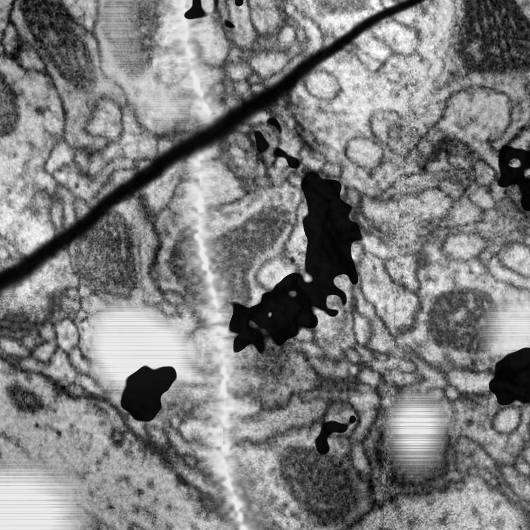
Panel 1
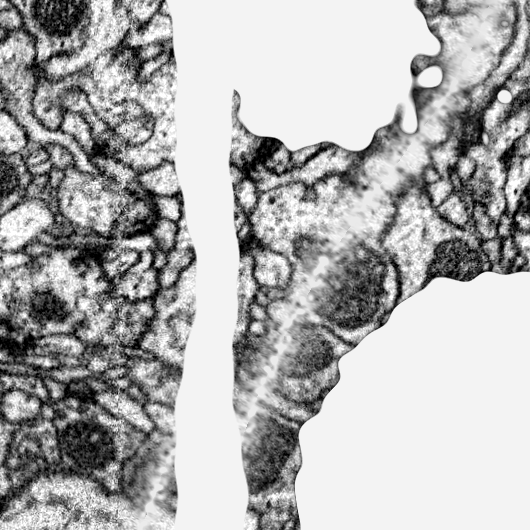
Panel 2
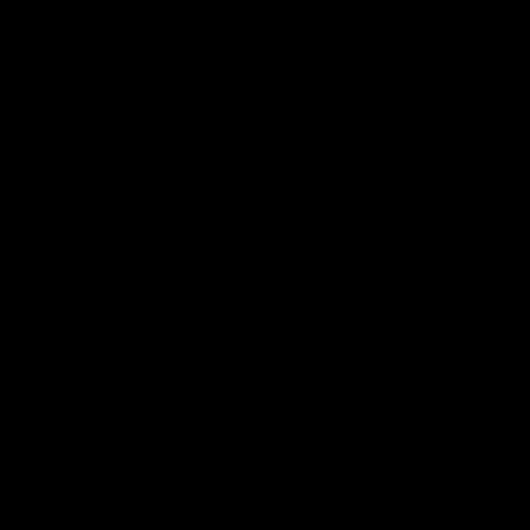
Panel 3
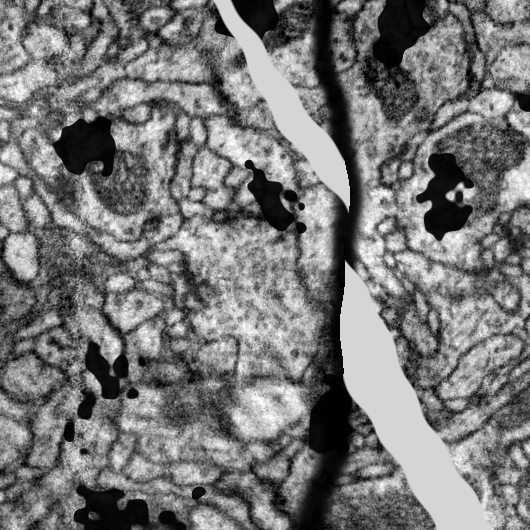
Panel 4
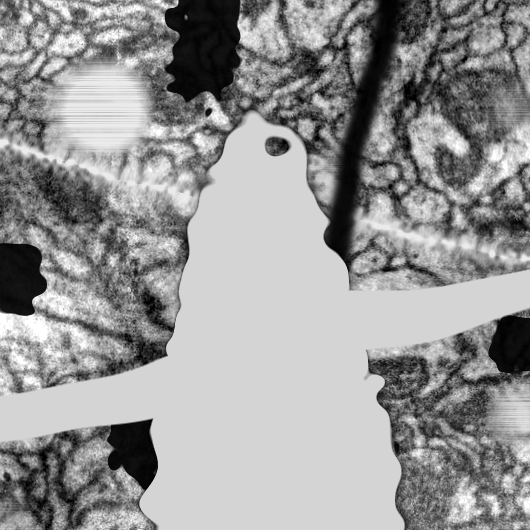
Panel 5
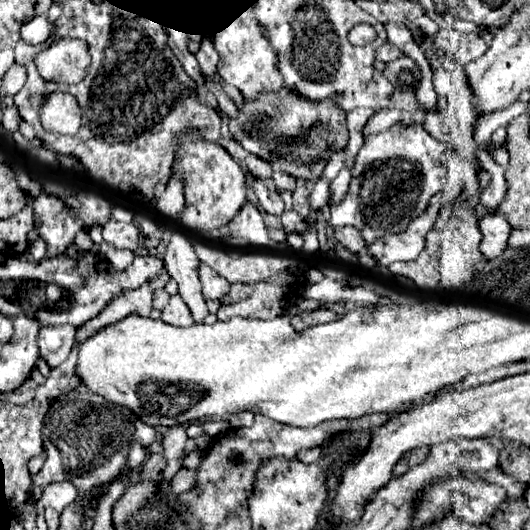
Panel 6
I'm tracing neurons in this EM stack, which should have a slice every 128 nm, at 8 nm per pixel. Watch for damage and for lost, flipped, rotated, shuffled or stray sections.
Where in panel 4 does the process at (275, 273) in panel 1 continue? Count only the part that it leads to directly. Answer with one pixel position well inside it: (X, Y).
(158, 273)

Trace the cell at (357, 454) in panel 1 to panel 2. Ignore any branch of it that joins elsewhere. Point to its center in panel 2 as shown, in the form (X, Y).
(121, 405)

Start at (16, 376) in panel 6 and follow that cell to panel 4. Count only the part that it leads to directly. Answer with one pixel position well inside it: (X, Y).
(501, 349)

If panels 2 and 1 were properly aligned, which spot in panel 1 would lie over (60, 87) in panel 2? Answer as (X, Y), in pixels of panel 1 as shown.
(482, 102)

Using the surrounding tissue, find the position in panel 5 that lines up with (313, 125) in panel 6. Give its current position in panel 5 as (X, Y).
(258, 47)

